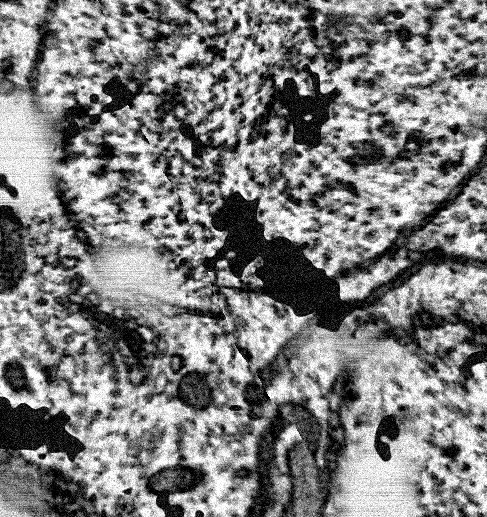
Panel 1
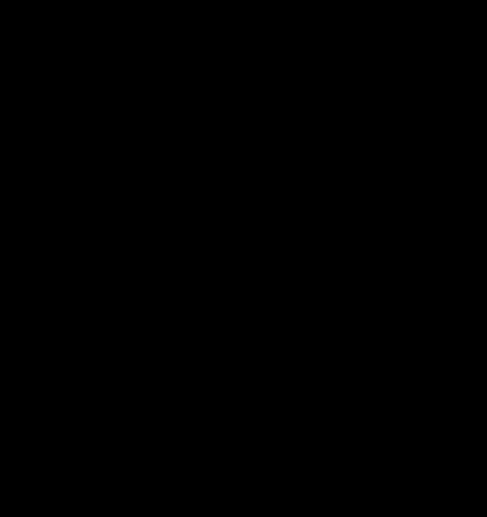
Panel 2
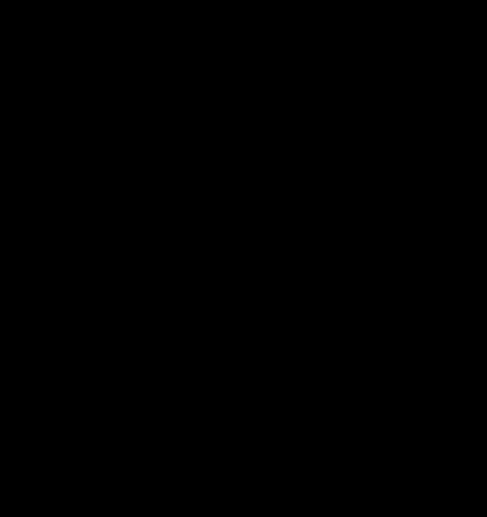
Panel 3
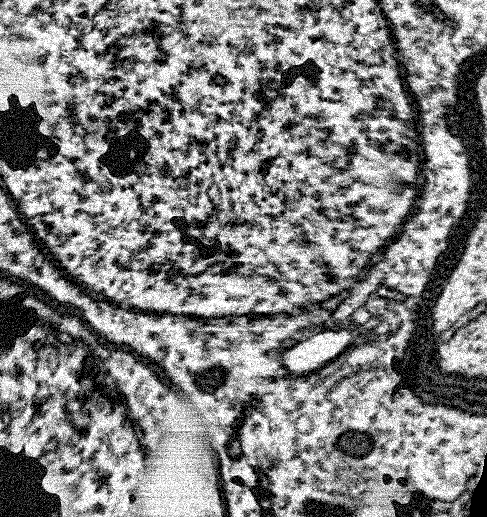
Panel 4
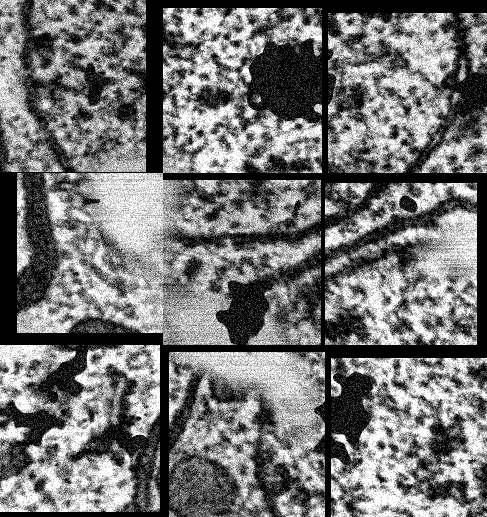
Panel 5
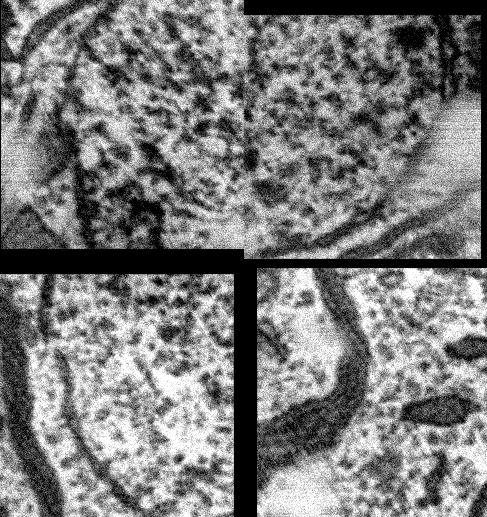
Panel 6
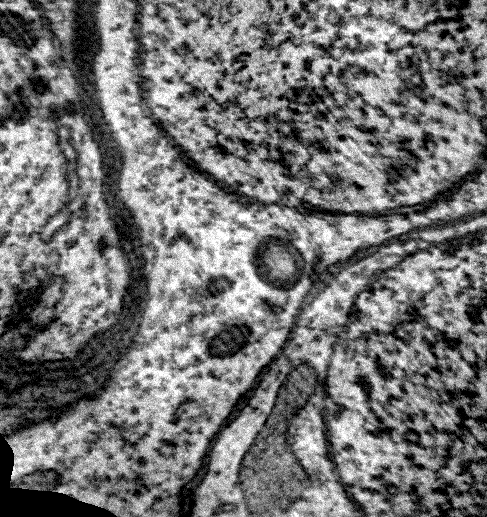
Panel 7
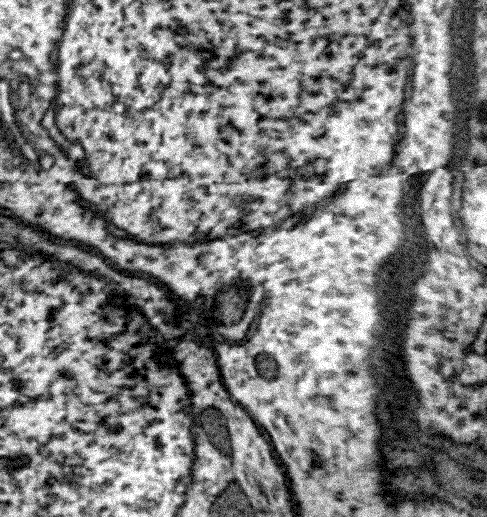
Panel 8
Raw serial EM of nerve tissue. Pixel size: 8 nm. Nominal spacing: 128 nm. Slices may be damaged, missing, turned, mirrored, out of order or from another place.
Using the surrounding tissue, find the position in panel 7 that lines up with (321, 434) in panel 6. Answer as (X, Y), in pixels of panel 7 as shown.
(78, 355)

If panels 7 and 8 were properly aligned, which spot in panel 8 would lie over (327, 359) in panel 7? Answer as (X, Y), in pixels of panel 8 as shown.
(187, 394)

